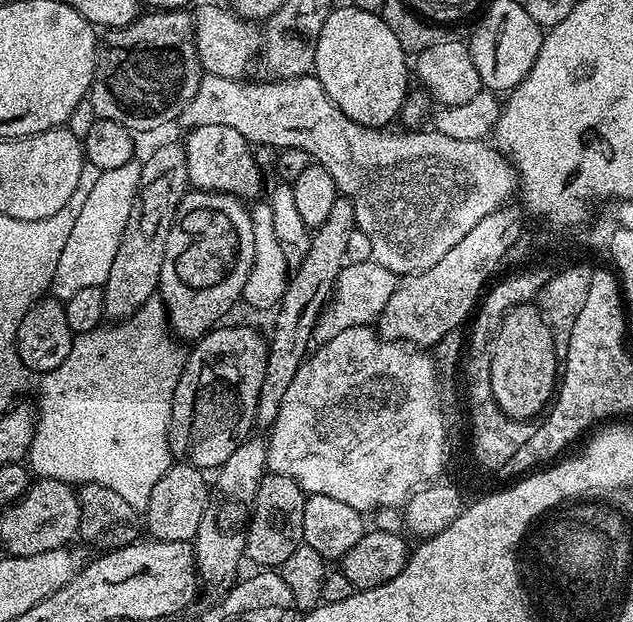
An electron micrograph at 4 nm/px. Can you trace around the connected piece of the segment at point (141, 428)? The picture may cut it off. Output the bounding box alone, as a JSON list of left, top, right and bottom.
[27,297,186,513]

